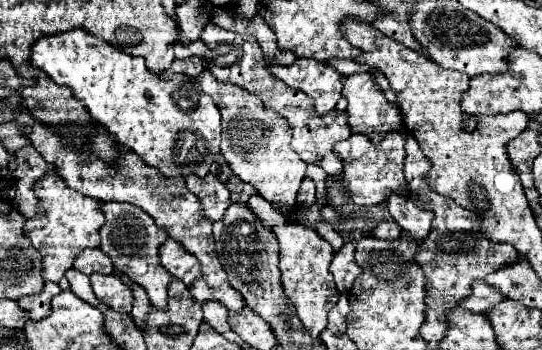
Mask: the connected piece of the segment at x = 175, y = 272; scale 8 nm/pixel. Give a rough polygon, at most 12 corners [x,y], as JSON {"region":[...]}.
{"region":[[175,241],[161,245],[161,265],[185,285],[201,277],[197,259]]}

